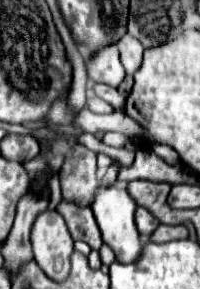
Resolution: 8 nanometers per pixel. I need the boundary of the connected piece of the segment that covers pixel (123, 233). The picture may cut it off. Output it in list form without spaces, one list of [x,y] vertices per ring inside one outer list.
[[[115,186],[99,188],[97,194],[95,194],[95,202],[91,206],[91,210],[95,214],[95,220],[99,224],[99,230],[103,234],[103,242],[115,252],[115,256],[117,256],[117,260],[121,264],[133,264],[135,260],[139,260],[143,244],[147,244],[147,240],[139,234],[139,230],[135,226],[135,220],[133,220],[135,208],[137,208],[137,204],[129,196],[129,192],[127,190],[119,190]]]

